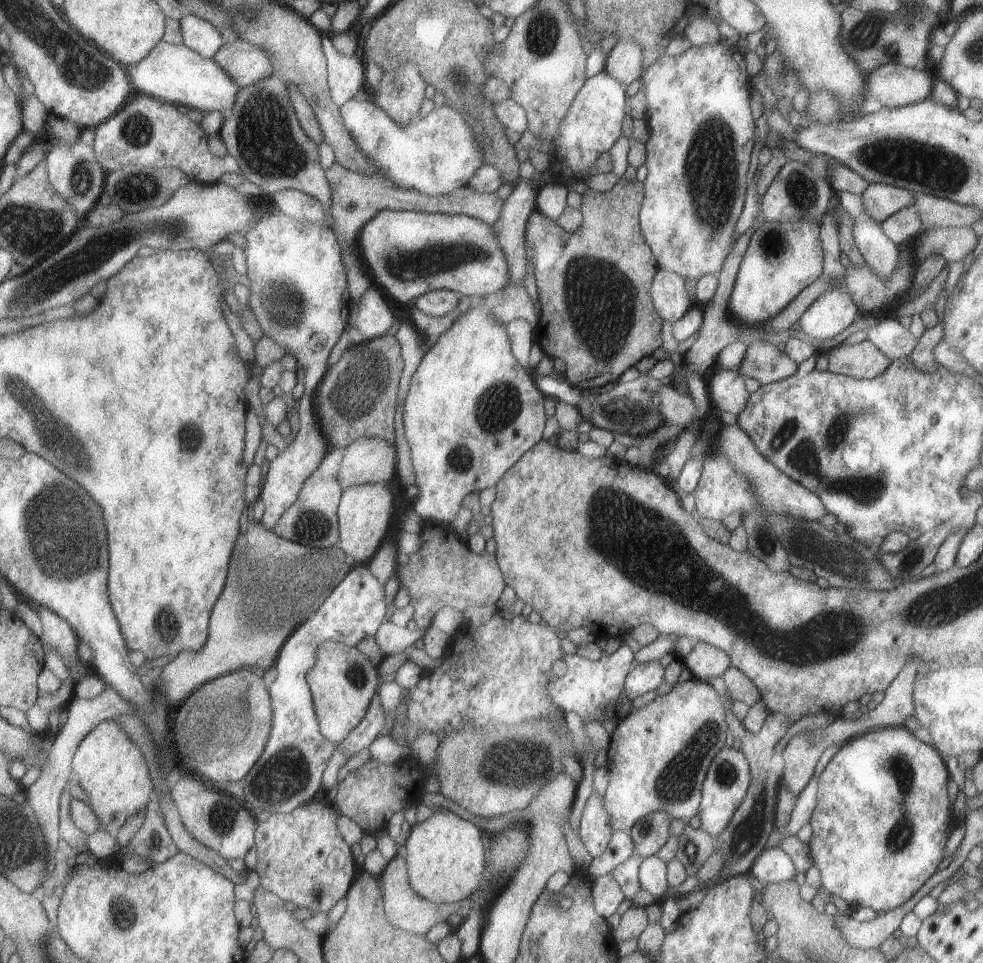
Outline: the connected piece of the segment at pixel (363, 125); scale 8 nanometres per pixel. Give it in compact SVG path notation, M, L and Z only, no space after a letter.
M352 99L342 110L348 128L366 156L402 188L414 188L430 196L446 196L468 186L485 166L474 126L447 100L444 106L437 106L428 116L420 115L408 126L398 124L375 100Z

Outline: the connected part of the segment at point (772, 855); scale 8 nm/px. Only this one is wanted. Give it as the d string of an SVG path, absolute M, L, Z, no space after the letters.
M778 846L762 851L749 873L765 885L795 880L797 870L790 856Z

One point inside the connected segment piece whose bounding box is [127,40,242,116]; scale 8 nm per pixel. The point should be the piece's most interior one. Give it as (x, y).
(173, 72)

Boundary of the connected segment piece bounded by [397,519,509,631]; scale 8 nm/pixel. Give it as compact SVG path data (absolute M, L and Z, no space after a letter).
M432 519L425 520L421 535L424 538L422 550L412 554L408 565L399 566L397 576L401 582L401 587L408 590L411 595L411 602L416 606L415 619L422 630L429 631L434 628L435 618L439 612L442 612L443 608L457 608L465 611L474 608L474 606L497 605L500 602L509 584L496 555L489 554L487 551L480 554L474 552L468 541L451 528L451 523L438 522Z

